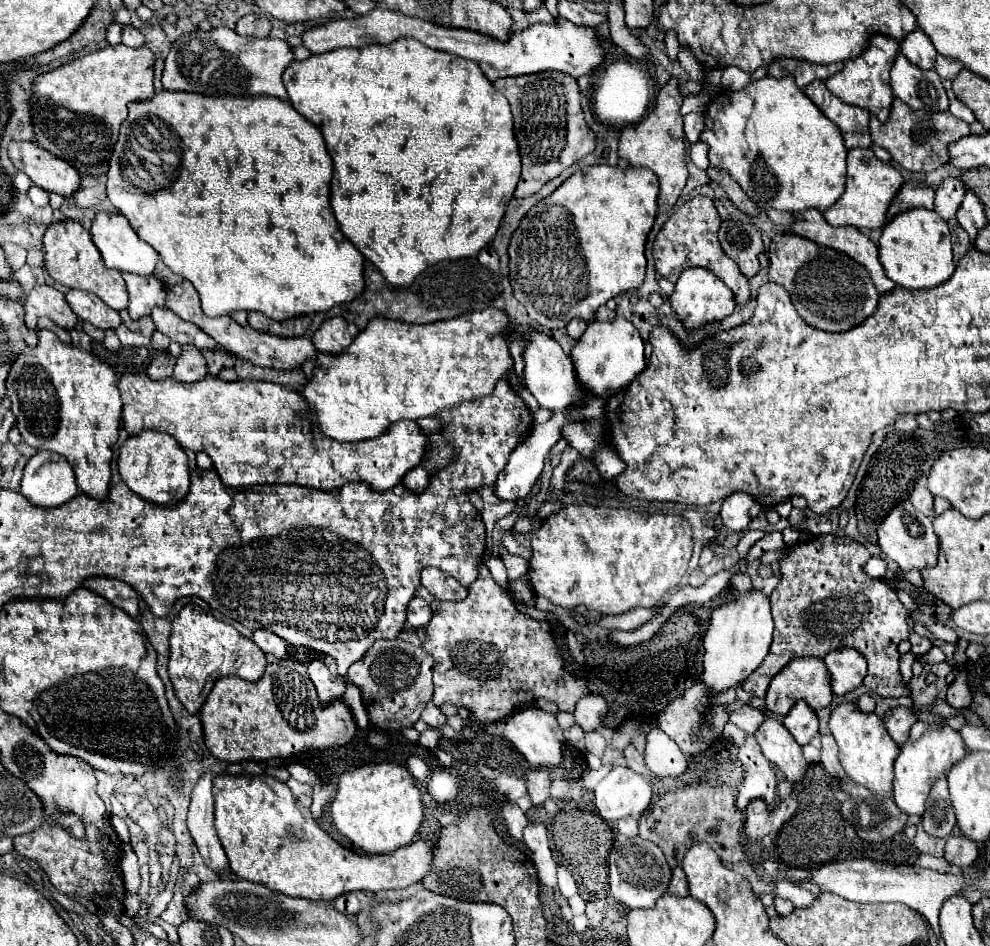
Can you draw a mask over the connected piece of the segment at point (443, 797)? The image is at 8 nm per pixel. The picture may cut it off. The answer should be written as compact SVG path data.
M434 771L428 783L428 793L438 801L438 803L446 803L452 801L458 793L458 783L456 777L448 771Z

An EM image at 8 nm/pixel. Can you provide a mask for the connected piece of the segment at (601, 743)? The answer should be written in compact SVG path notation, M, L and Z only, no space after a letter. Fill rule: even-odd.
M600 731L586 733L586 749L588 749L592 755L596 755L596 757L602 757L602 755L604 755L606 741L604 741L604 737L600 735Z

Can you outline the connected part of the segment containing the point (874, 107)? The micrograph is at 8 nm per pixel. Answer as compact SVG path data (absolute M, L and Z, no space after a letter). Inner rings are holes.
M872 35L868 47L854 59L844 61L844 69L840 73L836 73L834 77L828 77L826 87L836 93L842 101L850 103L850 105L858 105L862 109L868 109L870 115L874 115L880 123L886 121L888 113L890 113L890 105L892 105L892 89L890 89L890 69L896 61L896 55L900 51L900 43L892 37L886 35Z

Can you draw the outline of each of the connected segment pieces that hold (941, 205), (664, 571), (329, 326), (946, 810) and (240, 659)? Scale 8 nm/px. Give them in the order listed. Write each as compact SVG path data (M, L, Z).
M948 177L944 179L944 183L938 187L936 191L936 199L934 199L934 211L944 219L950 221L956 217L958 209L960 209L960 201L964 197L966 189L964 183L958 177Z
M570 505L532 531L530 587L558 607L584 605L602 615L654 607L686 573L692 557L690 523L678 515L644 515L632 509Z
M330 317L312 335L312 343L322 353L342 353L356 335L358 327L354 323L348 323L344 317Z
M946 779L936 781L936 785L932 787L930 797L926 801L926 811L922 815L922 825L924 825L924 831L932 837L948 839L952 835L956 817L954 817Z
M192 603L182 607L178 617L172 621L168 675L174 685L176 697L188 713L198 713L218 677L236 675L246 681L258 681L264 675L266 665L268 663L264 653L256 649L256 643L252 639L240 635L232 625L218 621Z

